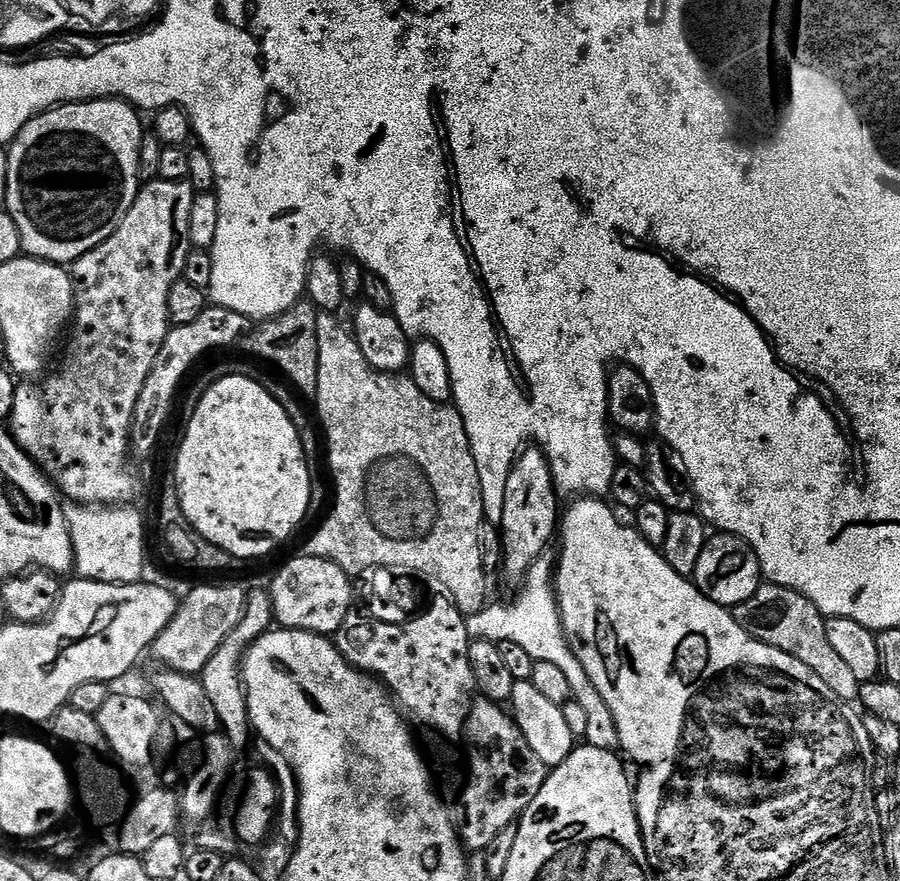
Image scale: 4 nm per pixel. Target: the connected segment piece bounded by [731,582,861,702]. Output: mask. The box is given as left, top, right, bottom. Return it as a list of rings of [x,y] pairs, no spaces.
[[[761,583],[760,589],[746,602],[737,604],[731,609],[732,617],[740,623],[747,632],[755,638],[798,658],[798,662],[810,669],[830,690],[836,699],[841,702],[855,701],[860,695],[861,681],[854,678],[854,673],[846,667],[830,646],[830,640],[826,638],[826,617],[818,611],[814,602],[807,600],[802,594],[798,594],[789,588],[783,588],[777,584]]]

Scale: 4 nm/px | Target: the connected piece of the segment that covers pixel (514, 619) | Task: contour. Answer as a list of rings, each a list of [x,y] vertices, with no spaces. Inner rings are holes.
[[[548,558],[535,560],[528,568],[528,574],[524,577],[524,583],[519,589],[520,597],[513,604],[496,604],[485,607],[484,611],[467,617],[469,637],[478,640],[491,640],[497,644],[502,642],[515,642],[522,646],[526,654],[530,654],[533,662],[551,662],[566,674],[566,682],[570,682],[572,700],[582,706],[586,714],[586,732],[583,739],[596,748],[615,749],[620,743],[616,733],[616,723],[610,714],[610,706],[602,702],[598,690],[590,682],[582,662],[568,647],[568,641],[564,639],[564,627],[560,621],[558,611],[558,597],[554,591],[554,564]]]

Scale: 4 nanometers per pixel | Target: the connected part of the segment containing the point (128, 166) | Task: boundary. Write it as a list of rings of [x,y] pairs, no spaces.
[[[82,100],[79,104],[61,104],[41,112],[16,135],[8,148],[10,178],[6,211],[18,222],[18,234],[22,234],[27,255],[70,266],[118,230],[142,187],[138,154],[146,132],[140,129],[140,116],[125,100]]]

